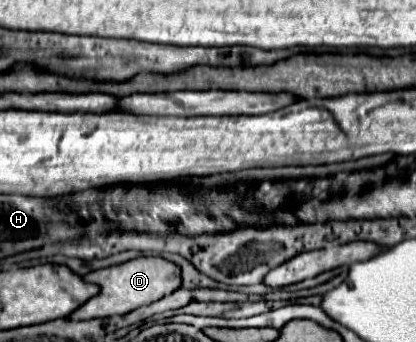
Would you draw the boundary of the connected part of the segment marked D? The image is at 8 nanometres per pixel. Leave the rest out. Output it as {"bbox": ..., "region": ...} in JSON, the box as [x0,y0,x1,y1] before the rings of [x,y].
{"bbox":[69,256,181,320],"region":[[[141,256],[141,258],[123,262],[123,264],[117,264],[117,266],[109,266],[109,268],[103,268],[103,270],[89,272],[85,276],[85,280],[93,282],[93,284],[99,284],[101,292],[95,298],[91,298],[89,302],[85,302],[69,318],[89,320],[89,318],[101,318],[101,316],[127,314],[127,312],[131,312],[139,306],[161,300],[163,296],[175,292],[181,286],[181,268],[177,264],[165,260],[165,258],[145,258],[145,256]]]}

